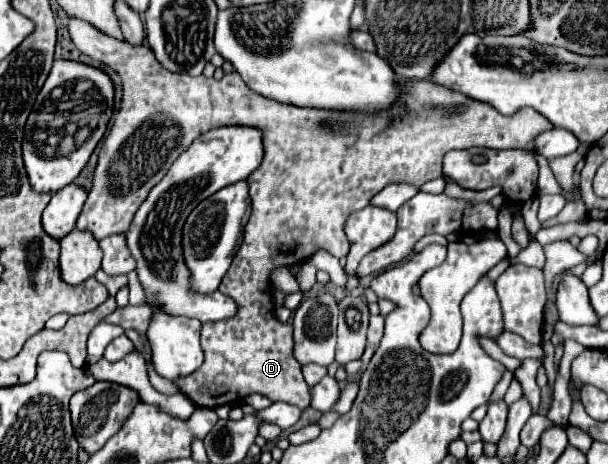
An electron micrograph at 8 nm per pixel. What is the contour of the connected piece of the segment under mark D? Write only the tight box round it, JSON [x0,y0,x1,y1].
[68,18,554,408]

